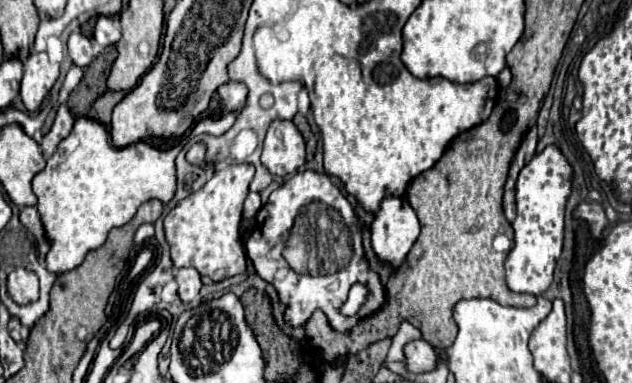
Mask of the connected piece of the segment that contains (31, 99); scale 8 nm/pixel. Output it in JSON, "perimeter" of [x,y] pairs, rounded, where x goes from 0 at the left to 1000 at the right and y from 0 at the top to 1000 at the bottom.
{"perimeter":[[[49,138],[33,211],[33,264],[46,295],[62,290],[65,264],[93,201],[93,164],[81,164],[74,138]]]}

